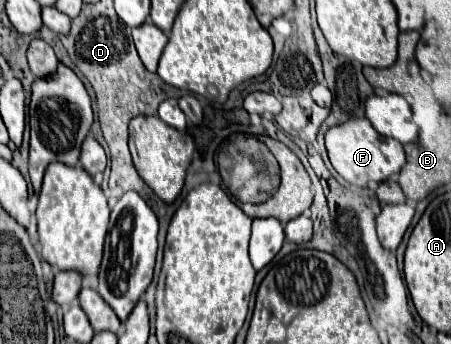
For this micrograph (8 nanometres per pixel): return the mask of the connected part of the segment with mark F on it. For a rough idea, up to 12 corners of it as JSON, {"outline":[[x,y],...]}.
{"outline":[[370,120],[326,132],[328,158],[350,184],[366,188],[398,172],[398,140]]}

